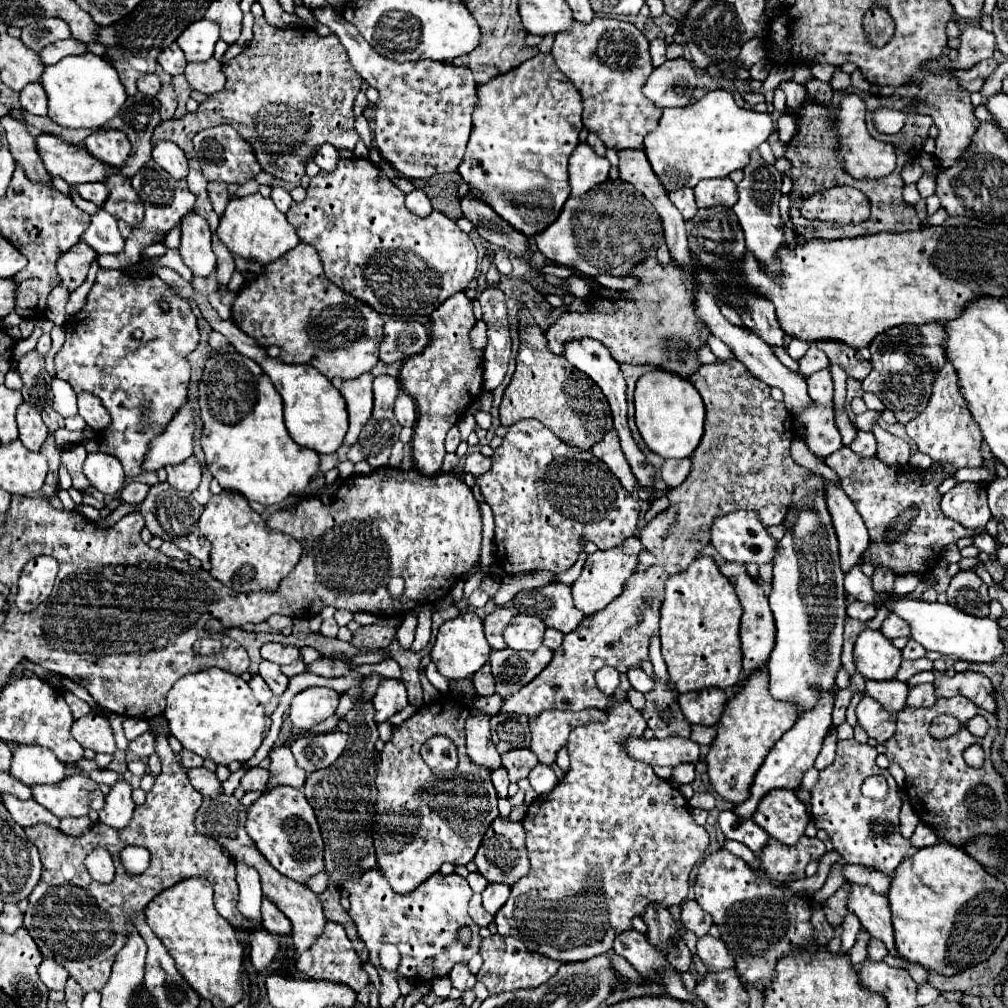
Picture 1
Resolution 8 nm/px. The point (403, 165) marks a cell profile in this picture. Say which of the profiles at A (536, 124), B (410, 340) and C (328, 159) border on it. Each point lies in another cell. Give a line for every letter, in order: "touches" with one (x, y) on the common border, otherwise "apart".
A: touches (471, 127)
B: apart
C: apart

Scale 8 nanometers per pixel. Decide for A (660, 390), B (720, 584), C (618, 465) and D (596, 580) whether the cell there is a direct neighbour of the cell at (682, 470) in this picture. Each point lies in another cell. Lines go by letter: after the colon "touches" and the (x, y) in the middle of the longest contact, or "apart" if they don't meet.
A: touches (677, 458)
B: apart
C: apart
D: apart

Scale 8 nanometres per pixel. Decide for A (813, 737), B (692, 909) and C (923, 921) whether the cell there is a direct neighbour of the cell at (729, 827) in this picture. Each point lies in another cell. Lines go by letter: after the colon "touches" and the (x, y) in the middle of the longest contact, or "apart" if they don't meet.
A: touches (740, 816)
B: apart
C: apart

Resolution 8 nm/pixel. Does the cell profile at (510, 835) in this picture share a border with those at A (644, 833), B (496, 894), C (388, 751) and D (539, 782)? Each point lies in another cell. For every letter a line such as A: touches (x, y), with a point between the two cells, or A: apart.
A: touches (527, 855)
B: touches (499, 883)
C: touches (483, 837)
D: apart

